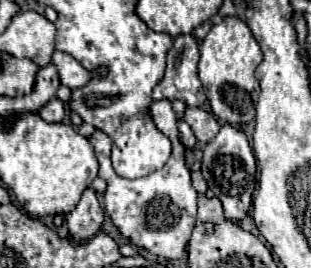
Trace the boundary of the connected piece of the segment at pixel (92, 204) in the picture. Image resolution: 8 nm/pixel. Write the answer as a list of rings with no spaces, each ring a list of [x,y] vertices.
[[[92,188],[84,190],[78,206],[66,216],[70,238],[78,244],[96,236],[104,224],[104,210]]]

